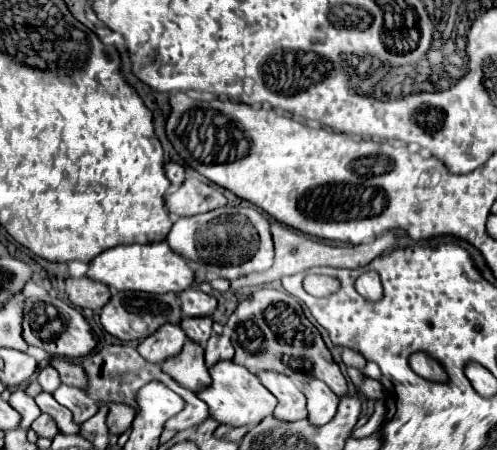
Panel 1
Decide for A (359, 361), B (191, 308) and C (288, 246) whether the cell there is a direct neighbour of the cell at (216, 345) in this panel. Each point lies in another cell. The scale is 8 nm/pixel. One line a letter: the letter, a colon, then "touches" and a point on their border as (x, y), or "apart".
A: apart
B: apart
C: apart

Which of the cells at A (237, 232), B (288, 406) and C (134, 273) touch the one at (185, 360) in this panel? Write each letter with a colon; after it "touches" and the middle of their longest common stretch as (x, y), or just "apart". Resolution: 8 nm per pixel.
A: apart
B: apart
C: apart

